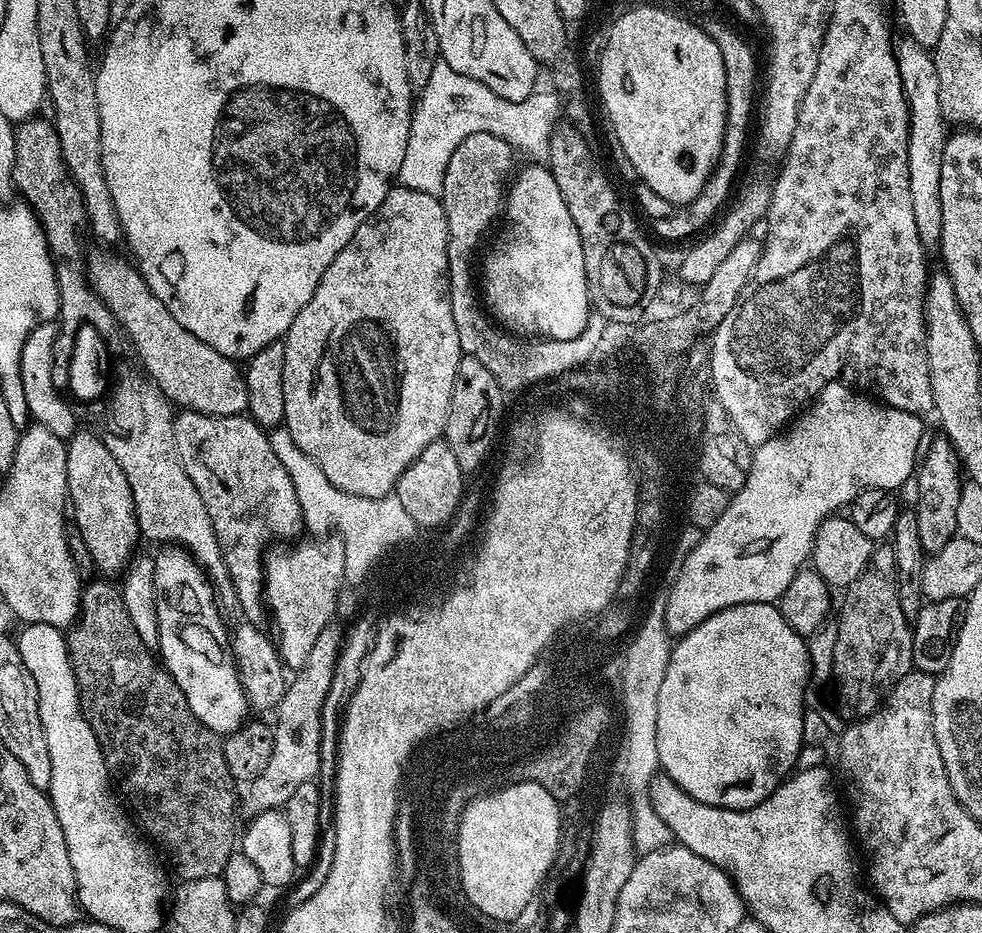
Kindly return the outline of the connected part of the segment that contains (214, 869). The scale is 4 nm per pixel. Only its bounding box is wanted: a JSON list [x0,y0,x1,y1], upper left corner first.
[66,579,238,881]

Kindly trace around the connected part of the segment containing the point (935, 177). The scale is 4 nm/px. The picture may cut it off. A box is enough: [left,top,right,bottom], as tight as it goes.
[895,38,950,246]

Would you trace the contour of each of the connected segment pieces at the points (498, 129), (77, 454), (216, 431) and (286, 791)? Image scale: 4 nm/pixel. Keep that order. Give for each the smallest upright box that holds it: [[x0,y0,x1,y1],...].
[[399,62,561,196],[66,430,141,577],[174,411,305,625],[242,622,342,813]]

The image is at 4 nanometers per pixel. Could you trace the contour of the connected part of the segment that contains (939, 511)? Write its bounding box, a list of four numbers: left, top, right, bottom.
[914,434,962,554]

